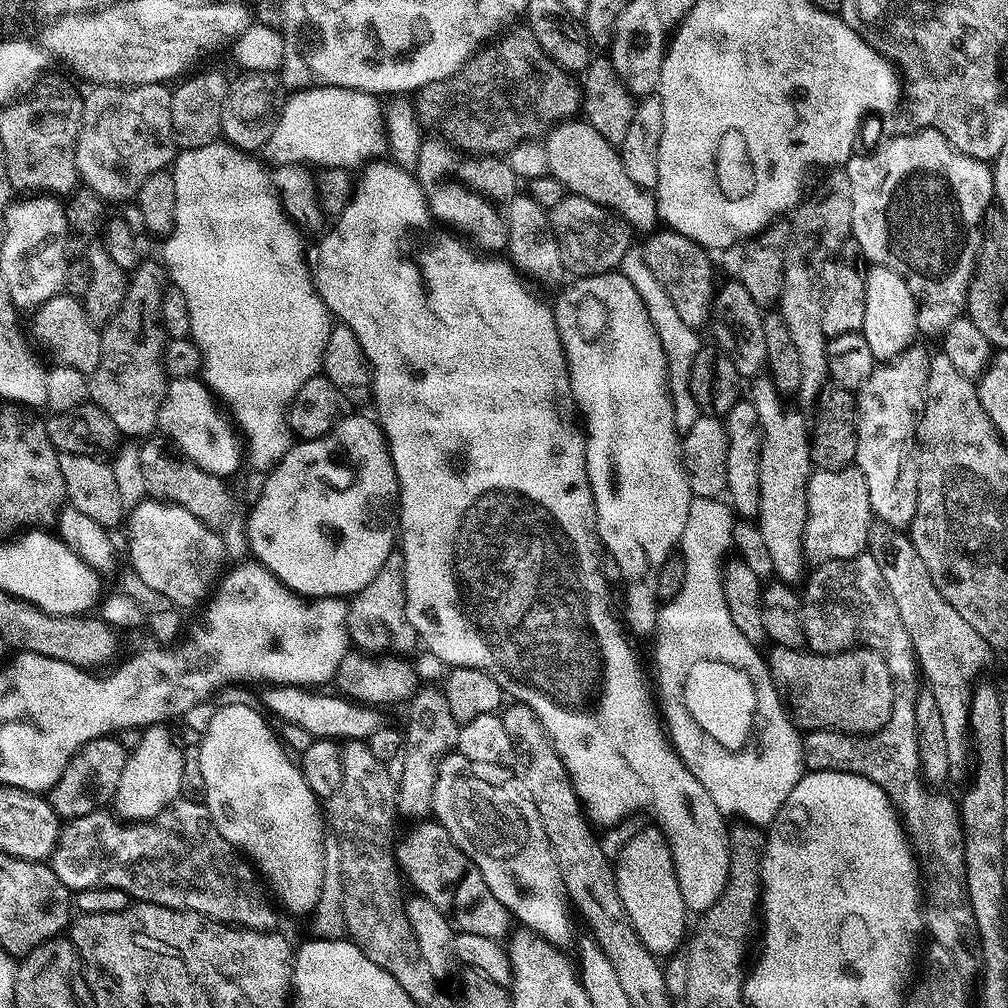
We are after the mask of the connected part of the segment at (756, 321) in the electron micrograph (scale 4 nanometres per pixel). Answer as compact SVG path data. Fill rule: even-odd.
M725 279L725 284L715 289L710 311L711 338L716 347L720 348L730 358L741 377L748 378L764 368L768 360L768 332L764 329L764 316L761 305L750 298L746 286L737 280Z

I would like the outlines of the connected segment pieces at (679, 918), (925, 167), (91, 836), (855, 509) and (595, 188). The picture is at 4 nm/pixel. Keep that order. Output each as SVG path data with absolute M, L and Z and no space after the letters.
M651 827L634 833L625 842L620 857L615 857L614 871L622 906L626 906L626 914L638 938L642 938L644 945L657 957L664 958L683 942L690 913L682 898L668 839L659 827Z
M921 128L912 130L909 136L896 136L893 140L888 140L885 144L877 146L873 152L868 152L865 156L861 154L853 154L848 159L846 171L850 178L850 198L852 199L852 235L851 239L856 240L856 244L860 247L862 255L868 259L869 265L884 264L890 270L894 270L906 282L906 286L910 286L910 290L914 294L918 305L916 310L916 330L921 337L932 336L935 334L943 334L950 326L950 322L954 322L965 311L968 302L968 287L972 281L972 272L976 268L976 257L980 254L980 246L982 243L982 227L980 223L984 220L984 211L991 205L994 200L994 189L992 186L992 170L985 161L974 160L969 156L962 154L953 147L952 143L942 134L938 134L938 130L933 128Z
M179 799L175 804L170 805L162 815L147 822L121 822L108 810L91 812L82 818L74 818L63 825L60 843L57 844L56 851L50 857L50 866L54 870L54 874L58 874L60 881L73 893L86 890L87 888L117 888L120 891L124 891L133 901L157 904L167 908L177 908L187 912L197 912L208 917L210 920L218 920L222 924L231 924L233 928L249 928L255 932L270 932L277 927L276 908L268 901L268 898L270 899L270 892L266 887L265 881L258 875L257 869L218 832L214 818L211 817L210 810L204 802Z
M854 466L813 471L806 486L804 559L809 565L854 558L868 546L868 530L874 522L866 478Z
M583 118L561 120L559 124L554 124L548 129L543 141L550 161L548 175L558 178L558 182L562 182L564 189L571 195L589 199L590 202L598 203L608 208L609 211L616 212L617 215L626 220L629 229L636 231L637 228L638 231L644 232L643 234L648 234L657 227L655 195L649 189L639 188L634 182L630 182L630 178L627 177L626 170L620 161L619 151L613 145L608 144L598 134L598 130L594 130L594 126L588 124L587 120Z

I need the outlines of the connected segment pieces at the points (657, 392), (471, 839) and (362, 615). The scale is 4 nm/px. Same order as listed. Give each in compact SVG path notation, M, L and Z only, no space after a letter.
M617 270L597 276L582 276L573 279L573 284L554 300L556 325L562 338L564 353L568 359L568 377L572 387L572 396L576 399L579 415L582 417L582 427L586 437L586 470L590 478L590 490L596 507L596 535L600 537L603 551L618 562L618 570L622 570L622 591L624 591L624 604L628 609L622 612L622 620L627 631L636 636L651 637L656 630L656 613L658 611L658 574L662 566L668 561L669 556L677 551L682 530L686 530L686 514L690 514L693 502L692 491L688 485L688 476L684 473L684 461L680 459L681 433L674 422L674 406L668 393L668 371L666 370L666 354L662 354L661 329L656 329L652 321L653 313L643 304L638 291L627 281L622 272Z
M449 752L440 759L438 778L434 782L431 815L436 823L448 831L455 844L471 858L474 866L478 866L486 886L490 886L490 894L494 894L494 898L498 898L498 902L502 902L502 906L506 906L506 910L515 919L517 916L527 931L536 932L539 936L543 934L544 928L566 928L573 931L574 916L570 911L568 893L564 891L556 855L550 846L550 838L546 838L542 818L530 794L526 794L526 790L516 781L511 767L470 762L470 758L460 752Z
M394 550L368 585L347 601L348 638L364 654L408 654L418 648L418 637L406 614L404 553Z

